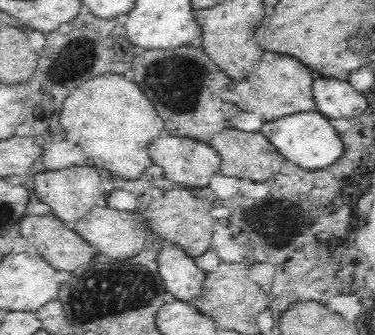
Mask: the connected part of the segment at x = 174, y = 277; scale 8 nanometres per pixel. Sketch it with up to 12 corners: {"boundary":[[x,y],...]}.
{"boundary":[[163,243],[157,263],[166,291],[187,302],[208,272],[182,245]]}

